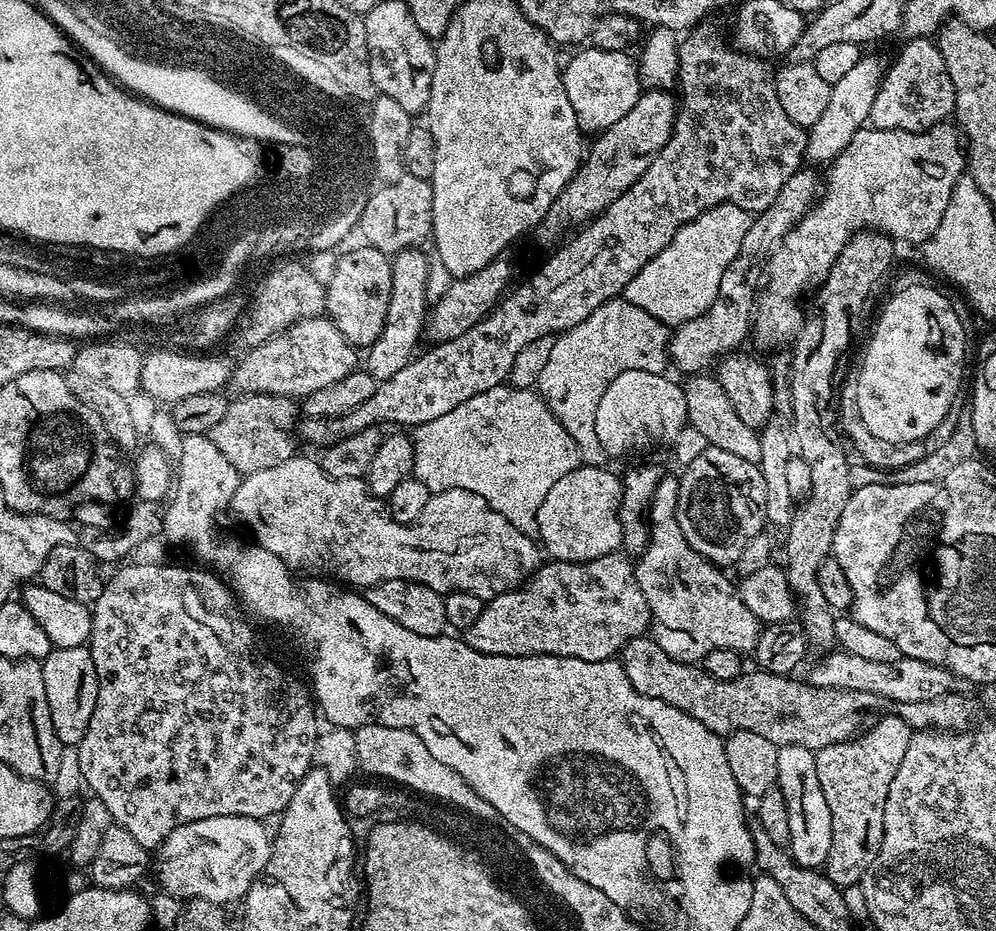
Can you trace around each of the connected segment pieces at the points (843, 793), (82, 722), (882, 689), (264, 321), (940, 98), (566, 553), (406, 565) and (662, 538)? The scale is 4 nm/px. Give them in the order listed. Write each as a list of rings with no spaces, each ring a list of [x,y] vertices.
[[[899,714],[882,716],[855,738],[843,740],[834,746],[826,746],[821,752],[816,753],[818,782],[822,785],[822,794],[826,794],[826,806],[830,806],[832,827],[826,874],[830,882],[837,884],[840,889],[851,884],[859,885],[866,870],[870,870],[870,866],[878,858],[878,850],[884,837],[884,811],[886,798],[890,794],[890,782],[894,782],[894,774],[898,774],[898,765],[906,755],[906,746],[910,746],[910,738],[914,731]]]
[[[70,646],[69,648],[53,648],[51,654],[42,661],[42,682],[46,686],[46,706],[50,706],[50,722],[54,722],[54,734],[58,734],[60,743],[65,746],[79,746],[86,734],[86,726],[90,726],[90,714],[94,714],[94,702],[98,702],[98,674],[94,670],[92,649],[87,646]]]
[[[832,650],[824,656],[806,675],[807,683],[815,688],[837,688],[838,690],[862,690],[878,698],[884,696],[893,700],[896,706],[914,702],[930,702],[930,698],[942,698],[958,688],[958,678],[949,668],[934,666],[918,658],[901,656],[894,662],[873,662],[867,658],[857,658],[843,650]]]
[[[286,262],[274,269],[256,288],[256,296],[251,297],[248,311],[239,325],[238,333],[245,340],[248,348],[262,346],[269,338],[277,336],[290,325],[306,318],[323,315],[327,304],[325,302],[326,286],[310,274],[305,263]]]
[[[917,36],[907,41],[908,45],[896,56],[896,61],[887,65],[880,84],[880,89],[874,97],[867,123],[873,128],[886,130],[906,130],[907,132],[926,132],[935,124],[947,121],[955,110],[954,85],[946,72],[946,62],[943,61],[939,46],[935,39]]]
[[[584,464],[558,478],[547,492],[542,506],[538,506],[536,515],[535,535],[543,551],[547,555],[549,552],[552,560],[569,560],[579,564],[611,552],[620,552],[624,542],[620,521],[623,489],[621,477],[615,476],[608,466]]]
[[[303,454],[291,456],[278,466],[270,466],[270,470],[258,470],[244,476],[230,508],[252,531],[256,539],[253,541],[289,568],[312,578],[345,580],[340,582],[360,590],[367,590],[387,580],[409,580],[422,582],[422,586],[430,586],[430,590],[441,594],[465,592],[487,602],[498,594],[521,587],[542,563],[542,552],[537,541],[529,533],[515,528],[505,516],[498,514],[498,510],[489,506],[486,498],[474,494],[472,490],[447,488],[445,492],[435,493],[416,521],[399,524],[388,516],[387,503],[381,497],[372,495],[363,479],[335,480],[326,474],[326,470],[322,470],[319,459],[312,457],[311,460]]]
[[[661,475],[658,486],[654,490],[654,498],[648,507],[648,544],[639,553],[635,561],[638,590],[642,590],[642,598],[646,598],[646,606],[650,606],[650,635],[653,640],[670,654],[670,658],[681,660],[687,664],[696,664],[710,654],[710,650],[734,650],[741,654],[751,653],[760,637],[761,622],[754,618],[750,610],[746,610],[746,602],[742,602],[735,583],[728,581],[727,571],[711,564],[706,557],[698,554],[690,542],[686,542],[686,534],[682,534],[682,526],[678,526],[678,486],[679,479],[675,475]]]

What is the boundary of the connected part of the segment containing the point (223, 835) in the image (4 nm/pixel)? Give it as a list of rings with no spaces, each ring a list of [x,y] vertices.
[[[216,815],[178,825],[158,852],[161,889],[178,900],[208,900],[221,906],[243,899],[272,853],[273,837],[265,826],[263,821],[245,815]]]

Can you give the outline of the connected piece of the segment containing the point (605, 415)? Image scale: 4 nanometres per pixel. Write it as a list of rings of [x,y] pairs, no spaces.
[[[628,370],[623,371],[618,377],[614,378],[613,382],[610,382],[610,386],[606,388],[606,392],[602,394],[602,399],[598,402],[598,409],[595,415],[595,430],[598,435],[598,442],[601,442],[602,448],[607,457],[612,458],[612,456],[624,456],[630,454],[636,450],[646,448],[648,446],[656,446],[658,444],[665,444],[665,446],[671,446],[676,443],[678,434],[681,433],[684,427],[688,424],[688,411],[686,410],[686,396],[683,390],[683,385],[677,381],[674,382],[672,379],[667,377],[665,373],[652,374],[650,371],[644,370]]]

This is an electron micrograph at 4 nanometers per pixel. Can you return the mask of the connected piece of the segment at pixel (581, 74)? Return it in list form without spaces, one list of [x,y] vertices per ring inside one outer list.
[[[584,46],[573,52],[576,53],[566,60],[562,68],[566,98],[570,98],[570,106],[574,106],[581,129],[585,133],[599,134],[614,126],[618,118],[630,114],[634,102],[638,102],[642,91],[640,70],[637,61],[633,57],[631,60],[624,50],[615,52]]]

